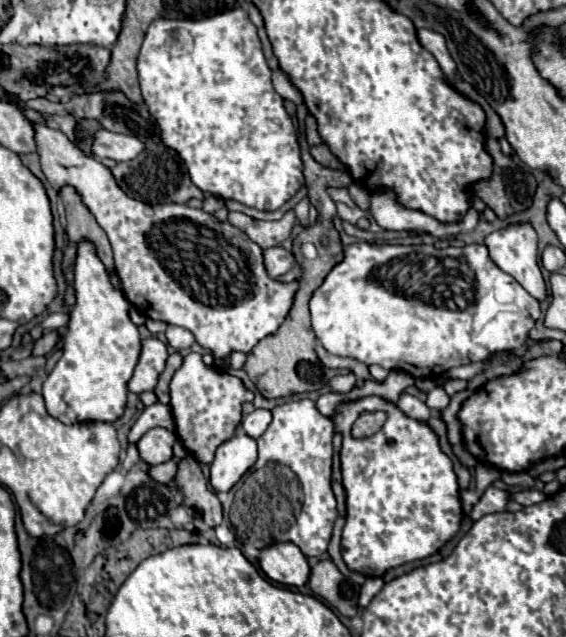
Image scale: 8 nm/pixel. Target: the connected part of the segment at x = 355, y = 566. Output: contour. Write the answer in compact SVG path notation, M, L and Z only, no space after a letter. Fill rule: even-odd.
M379 397L339 407L333 423L335 431L343 435L341 473L347 491L347 523L341 553L351 571L381 577L393 567L435 555L457 535L463 519L457 477L451 459L439 449L437 435L427 423L409 419L397 405ZM365 411L383 411L387 415L383 427L367 437L367 445L351 435L353 423Z

